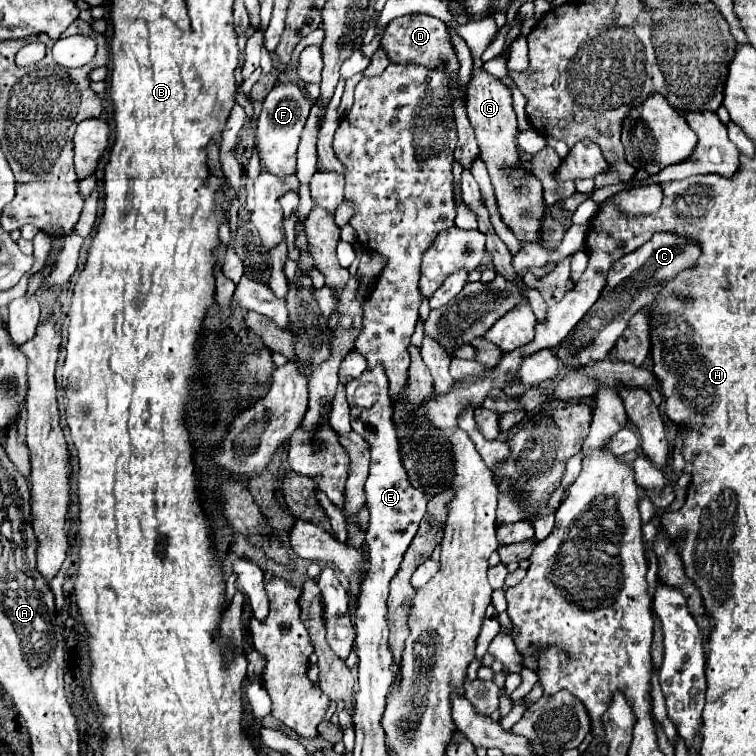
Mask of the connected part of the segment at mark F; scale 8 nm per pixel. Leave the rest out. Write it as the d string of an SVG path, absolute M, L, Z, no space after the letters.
M279 83L265 97L261 117L259 117L255 147L257 147L261 167L265 171L269 171L271 175L277 175L277 177L285 179L285 177L297 173L297 165L295 165L297 163L297 145L299 145L301 133L305 129L309 109L311 109L311 101L293 83Z

